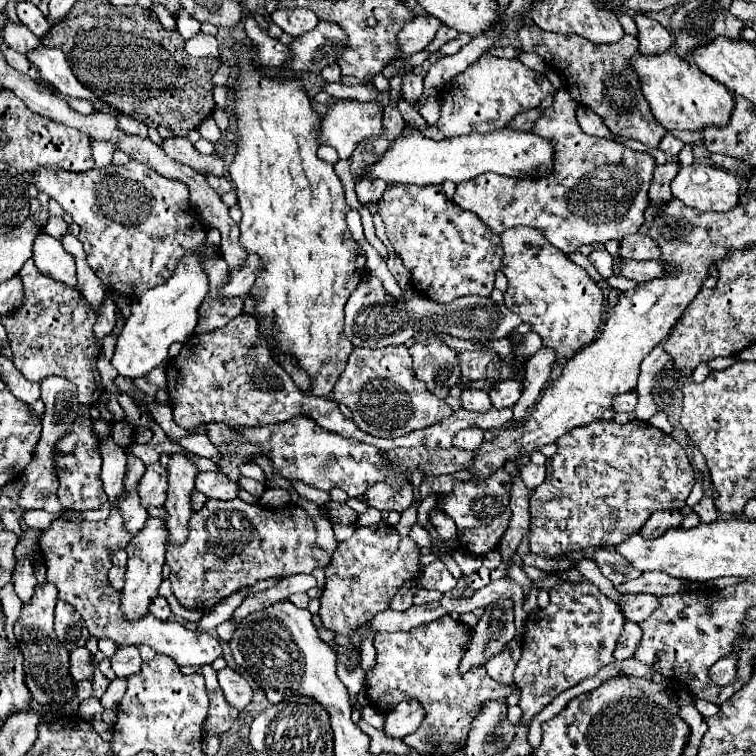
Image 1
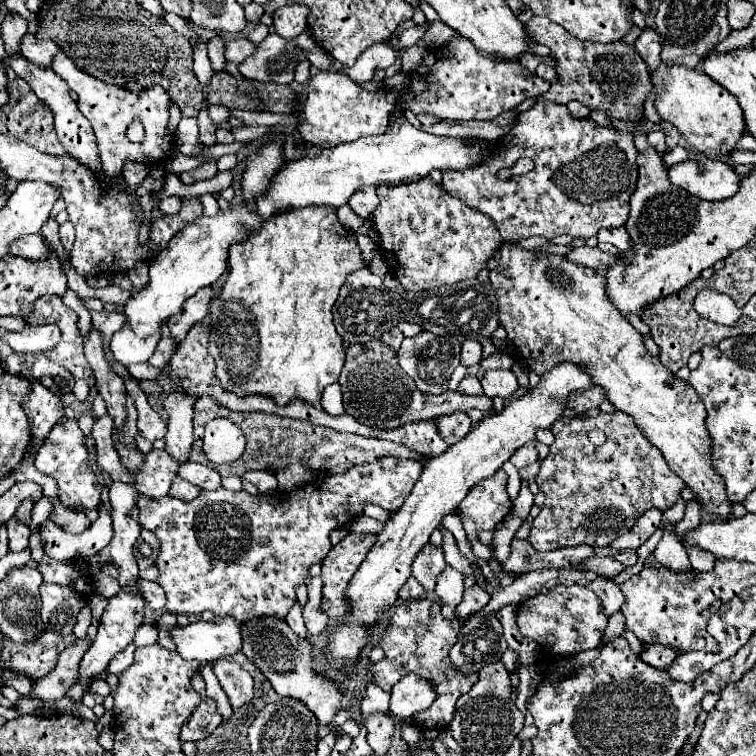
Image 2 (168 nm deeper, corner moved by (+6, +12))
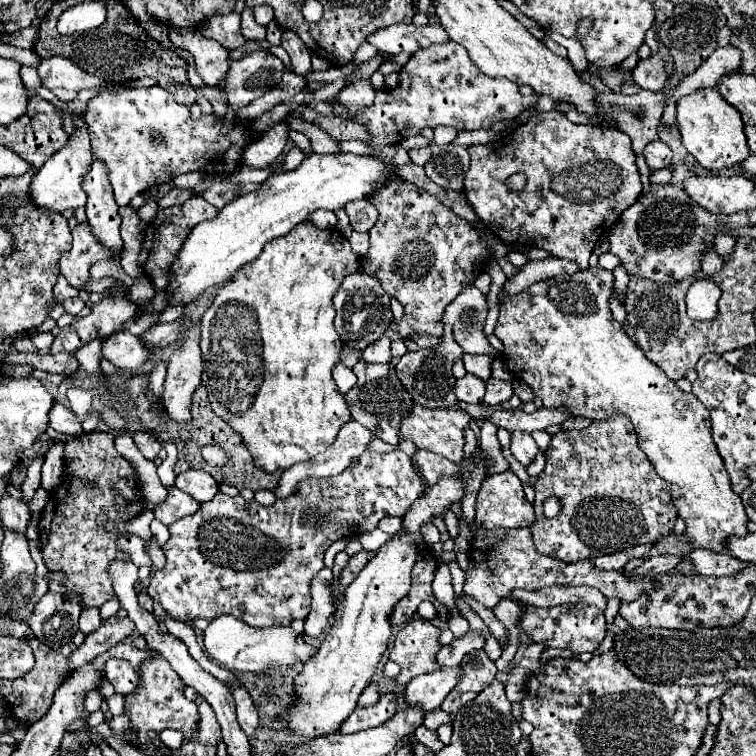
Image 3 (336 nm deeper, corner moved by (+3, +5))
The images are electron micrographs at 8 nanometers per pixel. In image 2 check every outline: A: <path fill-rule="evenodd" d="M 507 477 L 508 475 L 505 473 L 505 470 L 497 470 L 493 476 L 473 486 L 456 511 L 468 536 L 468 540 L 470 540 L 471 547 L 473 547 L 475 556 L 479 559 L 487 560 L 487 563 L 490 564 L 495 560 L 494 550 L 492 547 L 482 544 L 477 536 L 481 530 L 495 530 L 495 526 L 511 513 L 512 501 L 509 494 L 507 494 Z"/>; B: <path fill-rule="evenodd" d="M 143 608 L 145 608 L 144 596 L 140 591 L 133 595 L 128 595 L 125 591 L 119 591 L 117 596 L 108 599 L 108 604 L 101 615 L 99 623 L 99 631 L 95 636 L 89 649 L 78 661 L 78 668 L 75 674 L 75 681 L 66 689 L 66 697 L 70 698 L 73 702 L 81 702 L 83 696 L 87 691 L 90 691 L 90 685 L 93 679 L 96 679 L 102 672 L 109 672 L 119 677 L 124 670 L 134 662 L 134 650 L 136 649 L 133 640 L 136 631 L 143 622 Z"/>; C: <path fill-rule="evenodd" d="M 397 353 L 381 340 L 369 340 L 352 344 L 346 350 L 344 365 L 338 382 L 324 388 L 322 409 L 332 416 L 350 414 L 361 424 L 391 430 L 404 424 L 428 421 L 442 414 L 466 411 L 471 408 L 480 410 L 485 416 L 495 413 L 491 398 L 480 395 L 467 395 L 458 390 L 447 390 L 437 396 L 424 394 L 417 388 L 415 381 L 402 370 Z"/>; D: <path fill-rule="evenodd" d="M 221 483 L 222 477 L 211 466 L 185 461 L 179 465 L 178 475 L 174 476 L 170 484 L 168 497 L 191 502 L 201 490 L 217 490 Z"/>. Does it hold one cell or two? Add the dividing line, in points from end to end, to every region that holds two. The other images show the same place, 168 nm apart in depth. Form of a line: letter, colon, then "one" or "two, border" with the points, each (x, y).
A: one
B: two, border (132, 643), (129, 643), (112, 658), (107, 669)
C: two, border (338, 382), (341, 391), (342, 407), (346, 412)
D: two, border (178, 475), (190, 483), (201, 489)

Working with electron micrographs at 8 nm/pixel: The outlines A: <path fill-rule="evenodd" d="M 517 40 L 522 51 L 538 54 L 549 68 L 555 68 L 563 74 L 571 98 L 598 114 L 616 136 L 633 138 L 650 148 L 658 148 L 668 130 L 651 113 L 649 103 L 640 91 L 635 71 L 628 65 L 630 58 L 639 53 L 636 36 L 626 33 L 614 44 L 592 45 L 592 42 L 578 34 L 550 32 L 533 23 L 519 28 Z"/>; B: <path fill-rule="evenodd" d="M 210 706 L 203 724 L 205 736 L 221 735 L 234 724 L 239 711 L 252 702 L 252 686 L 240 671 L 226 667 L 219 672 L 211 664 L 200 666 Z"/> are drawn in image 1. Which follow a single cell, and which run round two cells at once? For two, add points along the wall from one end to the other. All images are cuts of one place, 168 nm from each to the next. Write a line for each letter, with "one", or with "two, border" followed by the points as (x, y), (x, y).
A: one
B: two, border (216, 672), (216, 679), (224, 699), (238, 711)

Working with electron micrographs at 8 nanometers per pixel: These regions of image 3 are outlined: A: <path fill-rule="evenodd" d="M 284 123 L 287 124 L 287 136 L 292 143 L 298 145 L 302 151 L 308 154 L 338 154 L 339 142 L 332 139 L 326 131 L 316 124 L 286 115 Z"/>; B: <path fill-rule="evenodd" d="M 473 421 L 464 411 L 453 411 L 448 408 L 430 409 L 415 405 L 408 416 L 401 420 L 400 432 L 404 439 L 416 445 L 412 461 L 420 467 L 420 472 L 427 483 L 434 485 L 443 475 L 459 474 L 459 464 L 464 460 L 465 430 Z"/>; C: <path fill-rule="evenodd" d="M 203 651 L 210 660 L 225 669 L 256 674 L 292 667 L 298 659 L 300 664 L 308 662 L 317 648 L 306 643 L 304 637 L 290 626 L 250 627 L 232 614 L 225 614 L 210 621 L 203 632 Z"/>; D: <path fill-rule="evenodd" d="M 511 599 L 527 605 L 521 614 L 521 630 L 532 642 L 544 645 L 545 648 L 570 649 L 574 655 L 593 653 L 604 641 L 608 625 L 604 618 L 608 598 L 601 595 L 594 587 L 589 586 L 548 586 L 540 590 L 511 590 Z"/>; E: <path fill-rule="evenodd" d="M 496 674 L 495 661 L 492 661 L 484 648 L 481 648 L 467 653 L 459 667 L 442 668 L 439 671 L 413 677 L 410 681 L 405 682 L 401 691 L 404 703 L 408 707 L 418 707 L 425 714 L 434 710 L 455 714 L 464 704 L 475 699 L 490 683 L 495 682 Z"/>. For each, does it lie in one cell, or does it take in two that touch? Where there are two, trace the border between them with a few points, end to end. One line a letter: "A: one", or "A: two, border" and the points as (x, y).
A: two, border (287, 130), (292, 129), (301, 132), (310, 142), (310, 148), (313, 151)
B: two, border (418, 448), (431, 450), (458, 464)
C: one
D: two, border (527, 605), (546, 607), (565, 602), (585, 602), (597, 606), (603, 612)
E: two, border (459, 667), (460, 673), (456, 683), (443, 699), (438, 707), (439, 709)

